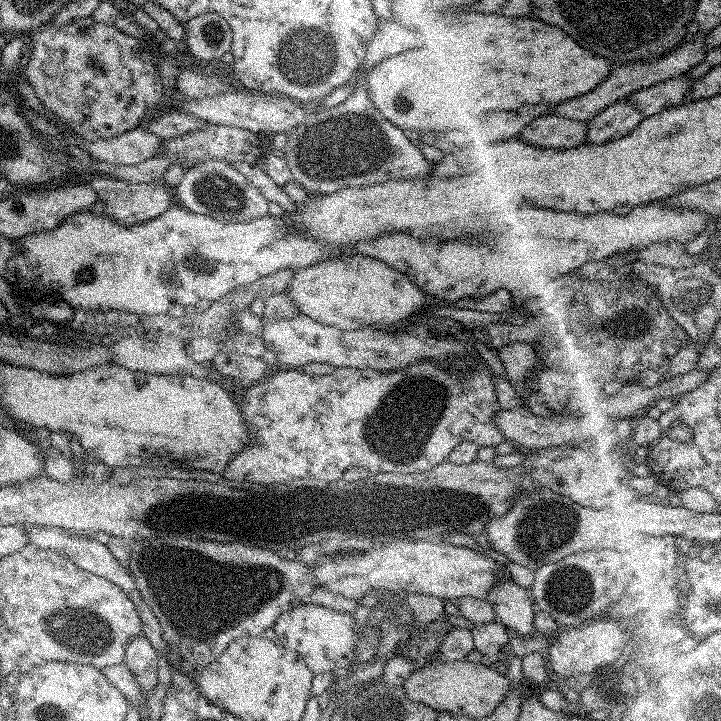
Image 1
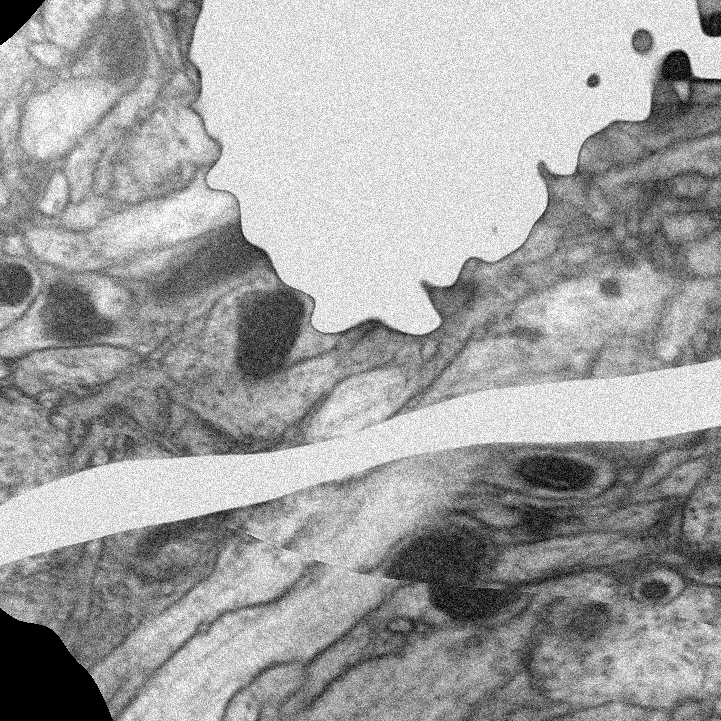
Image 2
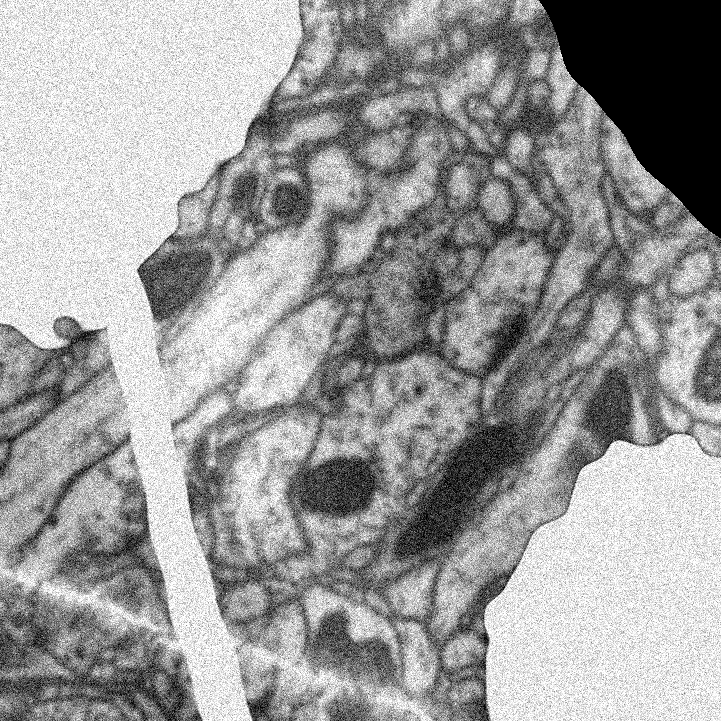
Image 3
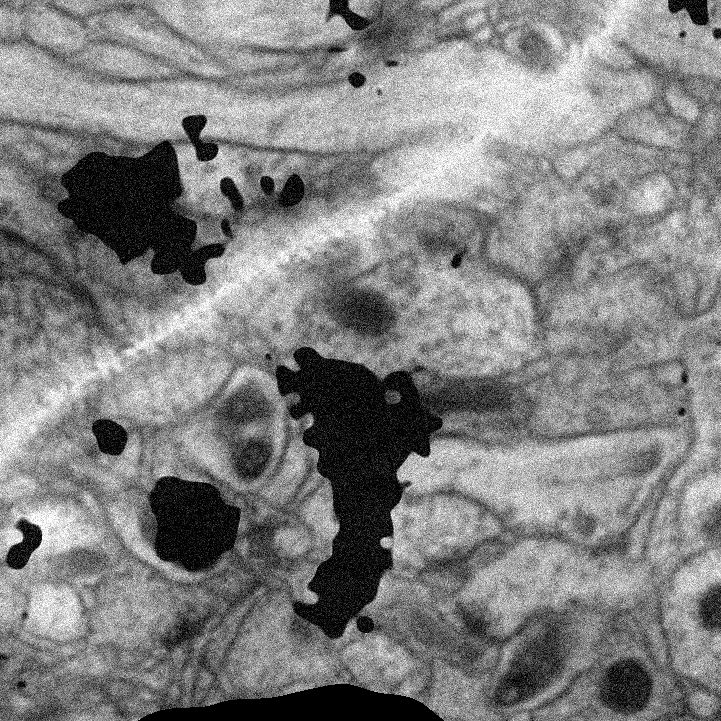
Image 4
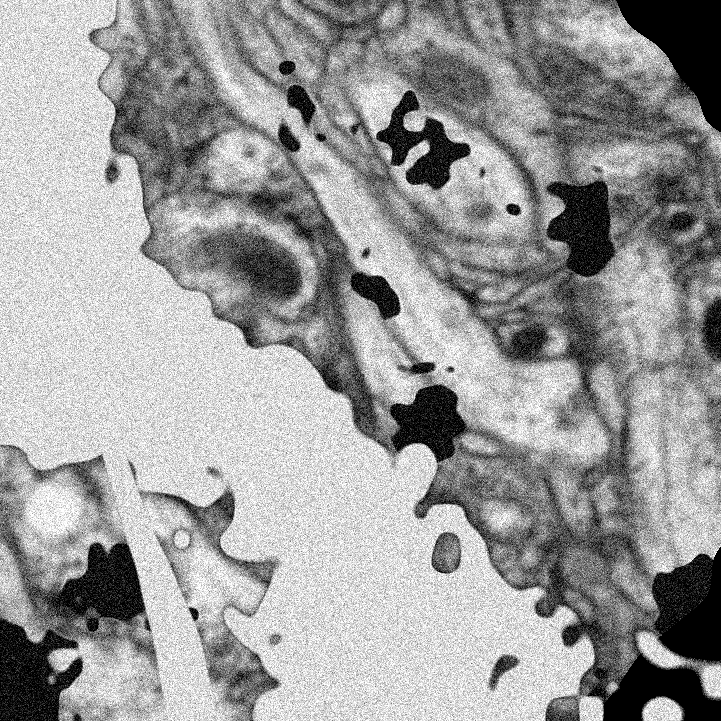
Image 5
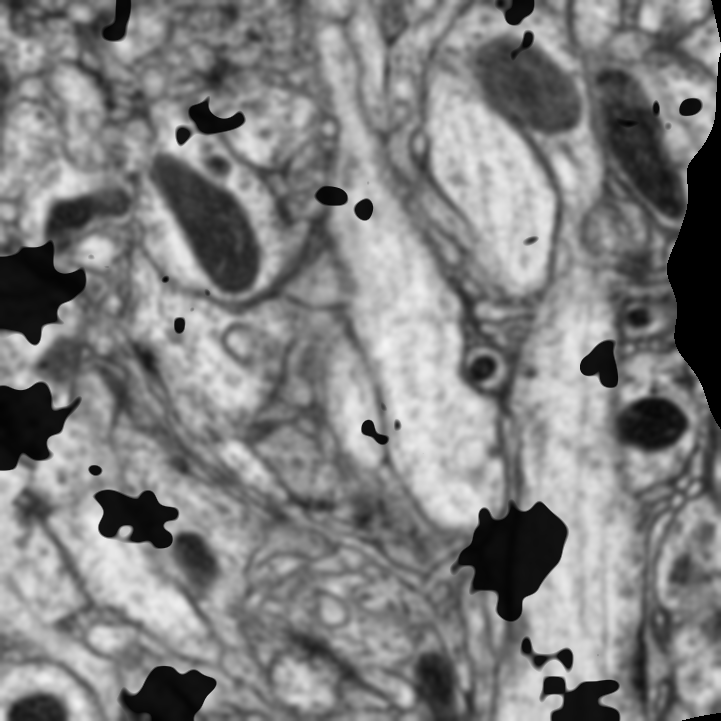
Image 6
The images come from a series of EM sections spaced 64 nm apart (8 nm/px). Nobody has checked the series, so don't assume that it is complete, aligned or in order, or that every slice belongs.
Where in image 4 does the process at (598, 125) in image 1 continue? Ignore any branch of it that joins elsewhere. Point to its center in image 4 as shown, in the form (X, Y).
(51, 32)

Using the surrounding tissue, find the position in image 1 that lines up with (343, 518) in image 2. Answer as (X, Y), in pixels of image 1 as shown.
(398, 235)

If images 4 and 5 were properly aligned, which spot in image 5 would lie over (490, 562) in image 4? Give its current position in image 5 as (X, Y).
(89, 636)

